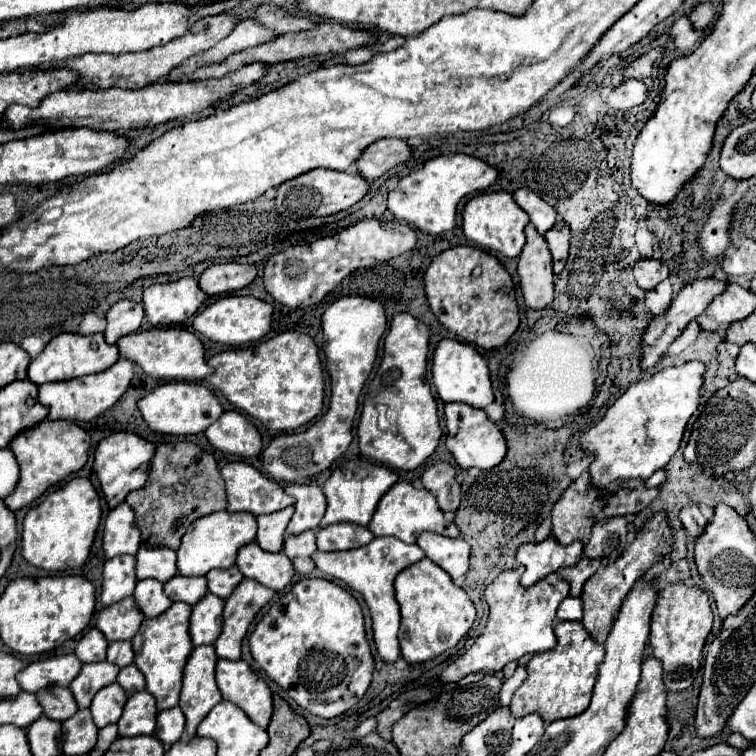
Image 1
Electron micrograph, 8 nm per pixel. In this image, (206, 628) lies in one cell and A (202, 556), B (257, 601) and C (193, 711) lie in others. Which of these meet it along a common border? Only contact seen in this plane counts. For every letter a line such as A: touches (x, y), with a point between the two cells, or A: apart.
A: apart
B: touches (222, 622)
C: touches (203, 644)

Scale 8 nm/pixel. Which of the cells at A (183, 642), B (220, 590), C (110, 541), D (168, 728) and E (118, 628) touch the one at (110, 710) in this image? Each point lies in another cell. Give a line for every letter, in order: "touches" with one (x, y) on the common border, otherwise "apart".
A: apart
B: apart
C: apart
D: apart
E: apart

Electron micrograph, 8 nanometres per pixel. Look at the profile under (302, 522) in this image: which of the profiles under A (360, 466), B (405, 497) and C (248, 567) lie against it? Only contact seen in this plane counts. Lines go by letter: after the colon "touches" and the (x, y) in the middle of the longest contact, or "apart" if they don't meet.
A: touches (326, 505)
B: apart
C: apart

